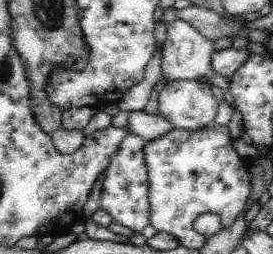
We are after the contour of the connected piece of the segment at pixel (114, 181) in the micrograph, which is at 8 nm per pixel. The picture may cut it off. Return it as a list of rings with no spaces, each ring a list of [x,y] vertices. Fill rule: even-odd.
[[[125,134],[125,139],[119,144],[109,166],[104,170],[102,190],[100,193],[100,208],[109,212],[113,223],[141,234],[150,223],[149,173],[145,164],[144,147],[147,144],[141,137]]]

